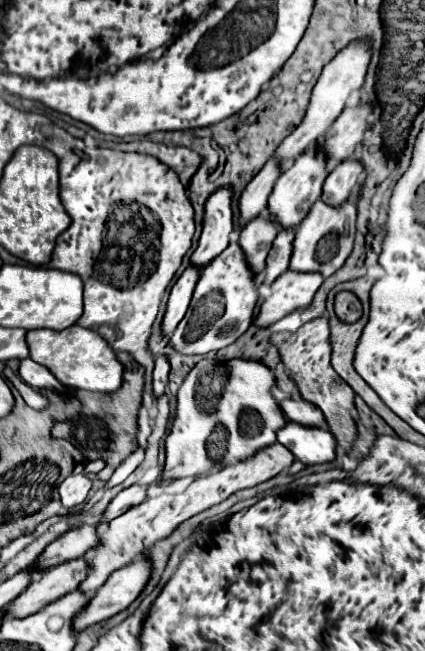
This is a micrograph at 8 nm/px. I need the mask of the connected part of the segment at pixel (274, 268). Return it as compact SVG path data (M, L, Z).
M284 230L276 236L266 262L266 272L264 272L266 286L272 286L270 282L276 282L276 278L280 278L280 274L284 274L284 270L290 268L288 262L292 256L292 238L294 238L294 232L290 230Z

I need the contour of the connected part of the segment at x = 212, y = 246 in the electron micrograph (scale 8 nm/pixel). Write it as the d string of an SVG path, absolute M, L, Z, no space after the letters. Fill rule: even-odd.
M230 188L216 190L206 202L204 214L204 230L198 242L198 248L192 254L192 264L202 270L228 246L232 230L232 210L230 210Z

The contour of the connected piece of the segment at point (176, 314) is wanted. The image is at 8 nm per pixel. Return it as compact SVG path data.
M190 266L174 284L174 288L170 292L170 300L168 300L168 310L166 310L166 316L162 322L162 334L166 338L170 338L174 334L176 326L188 312L188 302L192 300L192 290L198 282L198 276L200 276L200 272L194 266Z

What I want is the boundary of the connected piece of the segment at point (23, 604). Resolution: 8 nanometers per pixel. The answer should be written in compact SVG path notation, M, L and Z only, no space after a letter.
M78 558L54 566L52 570L46 570L38 576L40 578L34 578L28 588L8 606L10 618L24 618L28 614L36 614L36 610L42 610L44 606L48 606L48 602L54 602L56 598L62 598L64 594L76 590L80 582L88 576L88 564Z

